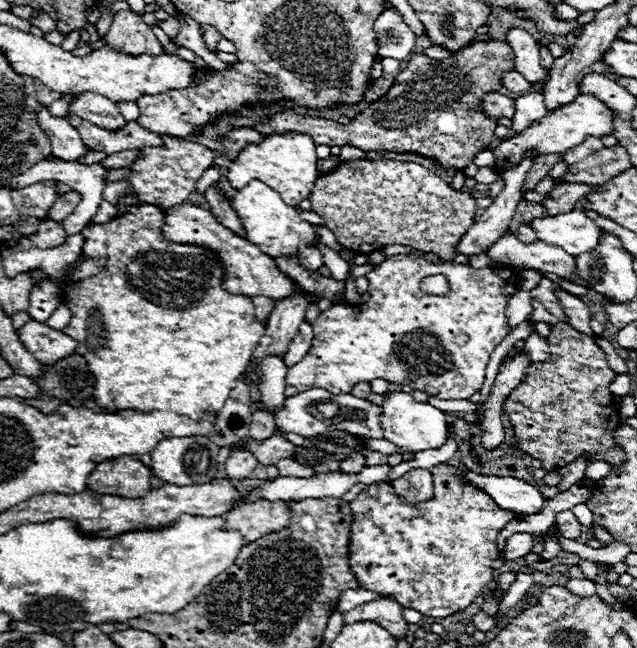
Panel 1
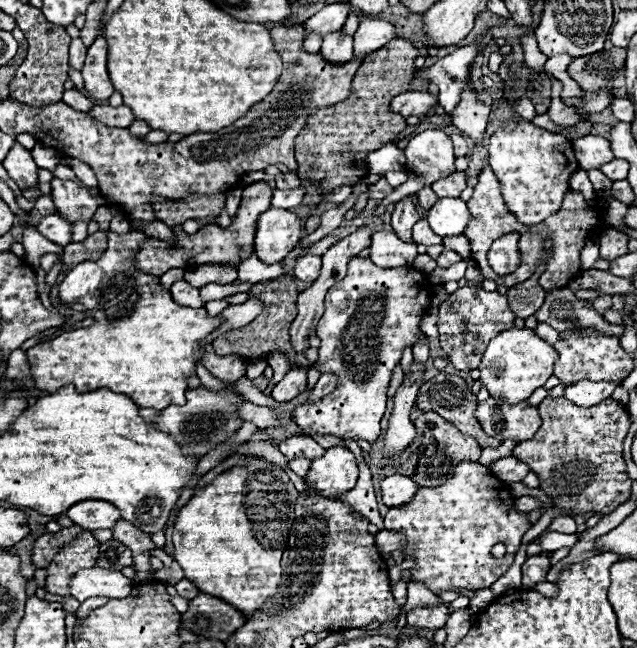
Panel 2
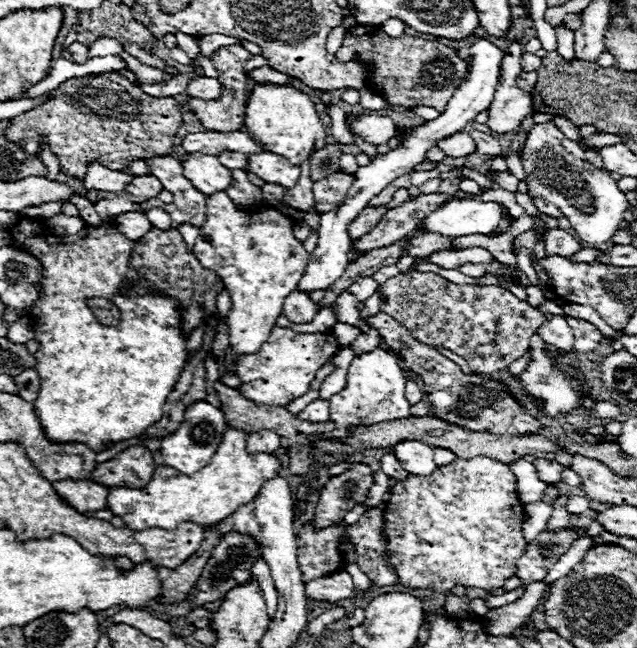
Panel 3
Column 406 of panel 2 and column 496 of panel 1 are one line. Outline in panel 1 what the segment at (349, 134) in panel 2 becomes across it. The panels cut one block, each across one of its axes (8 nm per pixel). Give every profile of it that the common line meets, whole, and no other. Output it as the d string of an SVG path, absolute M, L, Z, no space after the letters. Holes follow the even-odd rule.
M474 42L452 58L432 60L424 54L412 54L408 66L398 74L394 86L368 108L364 108L350 124L338 124L326 118L310 118L282 108L264 124L256 124L260 134L272 132L308 132L316 144L344 146L350 144L364 152L414 152L438 160L442 166L464 170L474 156L488 148L494 140L496 122L482 114L482 96L502 86L502 74L512 70L512 50L506 42Z

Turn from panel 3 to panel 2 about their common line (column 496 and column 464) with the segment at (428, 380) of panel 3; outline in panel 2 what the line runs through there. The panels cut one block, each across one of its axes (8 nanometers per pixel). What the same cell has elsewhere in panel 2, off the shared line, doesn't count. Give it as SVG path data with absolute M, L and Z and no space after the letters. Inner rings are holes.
M438 374L438 376L434 376L432 380L428 380L428 382L420 388L420 392L418 392L416 406L422 408L422 410L430 410L430 412L440 414L444 420L452 422L462 434L468 434L468 436L476 438L478 444L480 444L480 448L498 448L498 446L500 446L498 440L486 436L486 432L482 432L478 420L474 418L474 410L476 410L476 406L478 406L478 400L476 400L476 396L470 392L470 388L466 386L466 382L464 382L460 376L456 376L456 374Z

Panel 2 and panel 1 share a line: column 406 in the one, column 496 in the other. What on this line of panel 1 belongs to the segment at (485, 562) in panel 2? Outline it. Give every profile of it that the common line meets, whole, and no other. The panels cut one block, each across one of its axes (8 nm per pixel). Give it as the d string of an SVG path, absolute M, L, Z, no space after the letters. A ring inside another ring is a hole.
M442 462L432 466L430 472L434 476L434 496L426 502L408 504L386 482L366 486L366 490L350 502L354 512L350 528L350 566L362 588L392 596L404 604L404 608L418 610L424 616L446 618L470 606L482 590L494 582L496 570L492 562L498 556L496 538L516 514L502 510L484 490L464 480L464 470L456 466Z

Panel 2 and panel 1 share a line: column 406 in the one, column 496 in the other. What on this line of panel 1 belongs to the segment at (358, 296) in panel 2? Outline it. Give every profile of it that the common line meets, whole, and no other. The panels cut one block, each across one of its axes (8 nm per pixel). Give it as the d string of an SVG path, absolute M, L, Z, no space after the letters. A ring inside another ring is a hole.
M392 256L366 274L370 280L370 300L360 306L332 304L320 312L314 326L314 340L308 354L288 368L288 386L302 390L326 388L332 394L346 394L360 382L382 378L386 382L412 386L440 400L468 400L484 384L484 372L492 350L510 332L506 326L506 302L518 290L518 276L510 268L488 266L482 270L468 264L428 264L420 256ZM432 274L444 274L450 282L446 296L434 296L420 290L420 280Z

